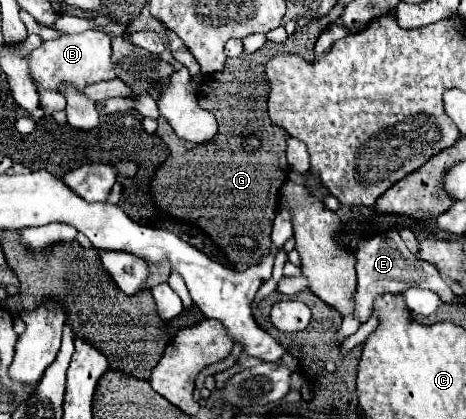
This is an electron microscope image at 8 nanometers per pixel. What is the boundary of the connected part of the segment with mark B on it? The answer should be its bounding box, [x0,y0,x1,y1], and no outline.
[27,30,115,90]

